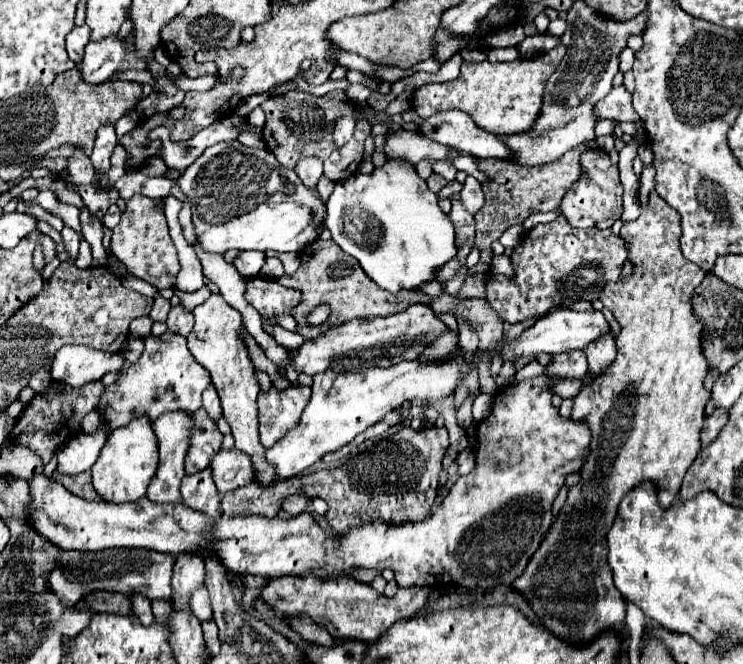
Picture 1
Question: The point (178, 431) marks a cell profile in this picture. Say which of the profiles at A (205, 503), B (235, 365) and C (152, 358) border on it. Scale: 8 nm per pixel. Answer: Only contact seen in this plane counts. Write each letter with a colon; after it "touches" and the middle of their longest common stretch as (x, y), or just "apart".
A: touches (179, 489)
B: apart
C: touches (172, 411)

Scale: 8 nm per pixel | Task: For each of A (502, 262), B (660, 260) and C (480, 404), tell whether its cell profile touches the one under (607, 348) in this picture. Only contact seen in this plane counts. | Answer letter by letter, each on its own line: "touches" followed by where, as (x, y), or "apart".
A: apart
B: touches (612, 360)
C: apart

